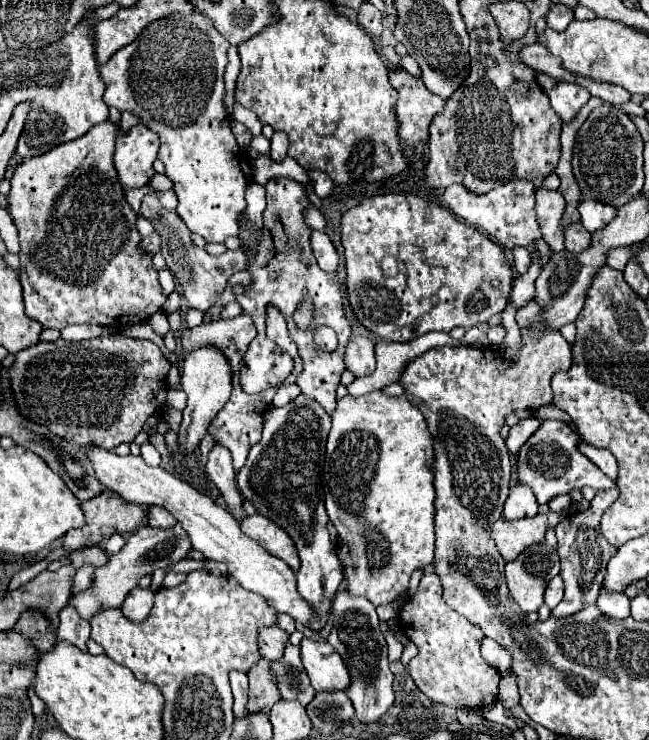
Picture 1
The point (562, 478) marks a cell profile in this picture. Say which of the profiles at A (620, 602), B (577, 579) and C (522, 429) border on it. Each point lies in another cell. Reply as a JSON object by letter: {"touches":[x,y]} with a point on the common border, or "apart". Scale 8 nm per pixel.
{"A":"apart","B":{"touches":[606,488]},"C":{"touches":[527,439]}}

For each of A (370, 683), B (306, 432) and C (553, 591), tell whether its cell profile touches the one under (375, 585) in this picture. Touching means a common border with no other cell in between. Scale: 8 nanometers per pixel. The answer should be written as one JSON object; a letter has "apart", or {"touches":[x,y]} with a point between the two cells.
{"A":{"touches":[361,596]},"B":{"touches":[340,561]},"C":"apart"}

